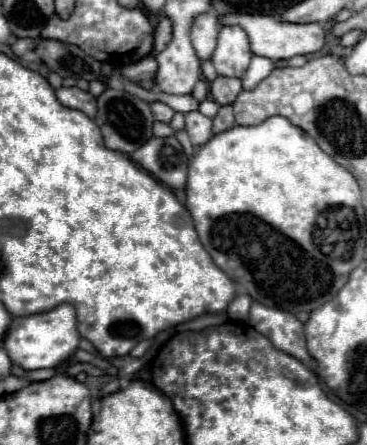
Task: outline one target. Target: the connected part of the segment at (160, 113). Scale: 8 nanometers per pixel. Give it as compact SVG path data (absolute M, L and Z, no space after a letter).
M151 103L151 111L155 115L155 121L161 121L161 123L169 123L171 117L175 115L175 111L165 103Z

